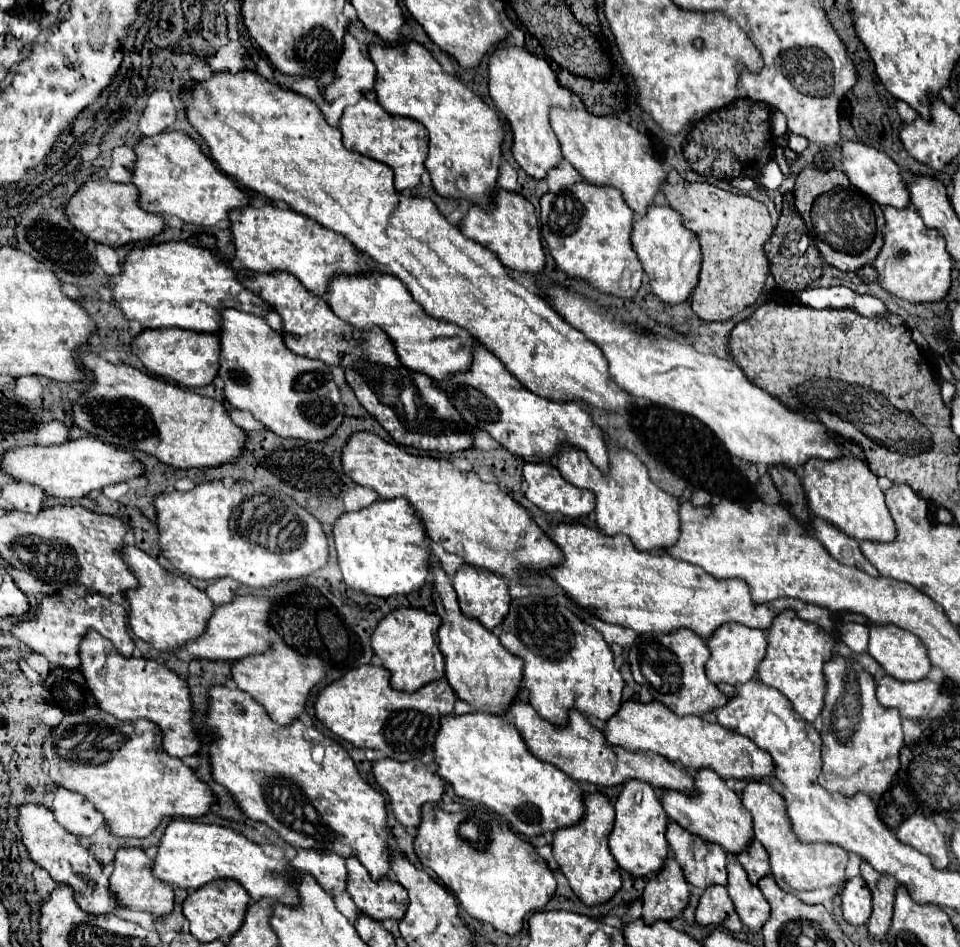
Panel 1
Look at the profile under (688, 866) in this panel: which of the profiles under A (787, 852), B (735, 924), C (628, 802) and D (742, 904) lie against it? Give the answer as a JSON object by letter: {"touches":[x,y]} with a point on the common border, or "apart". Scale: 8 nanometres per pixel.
{"A":"apart","B":{"touches":[713,883]},"C":{"touches":[666,839]},"D":{"touches":[726,870]}}

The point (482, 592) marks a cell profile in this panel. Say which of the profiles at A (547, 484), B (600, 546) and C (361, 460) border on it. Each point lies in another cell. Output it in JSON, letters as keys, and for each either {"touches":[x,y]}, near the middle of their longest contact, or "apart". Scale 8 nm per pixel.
{"A":"apart","B":"apart","C":{"touches":[477,566]}}

